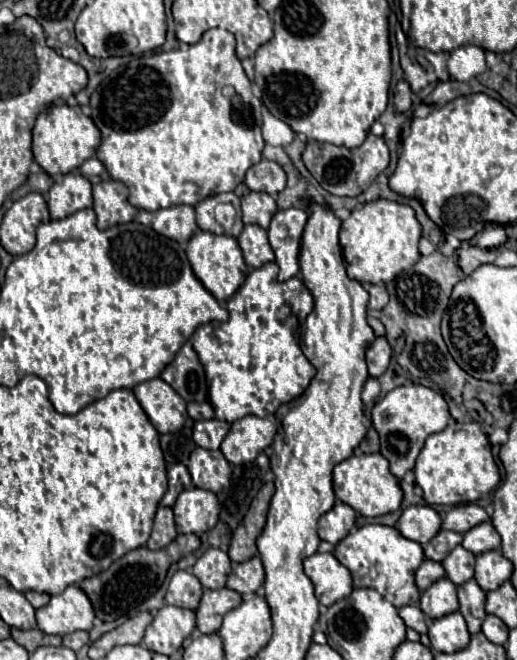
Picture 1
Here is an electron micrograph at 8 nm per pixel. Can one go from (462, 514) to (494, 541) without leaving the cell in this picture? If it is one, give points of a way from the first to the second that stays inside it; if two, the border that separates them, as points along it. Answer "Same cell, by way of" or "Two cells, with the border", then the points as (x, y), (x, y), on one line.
Two cells, with the border (463, 534), (469, 531), (469, 529), (473, 529), (473, 527), (476, 527), (481, 523), (485, 523), (485, 521), (490, 521)

